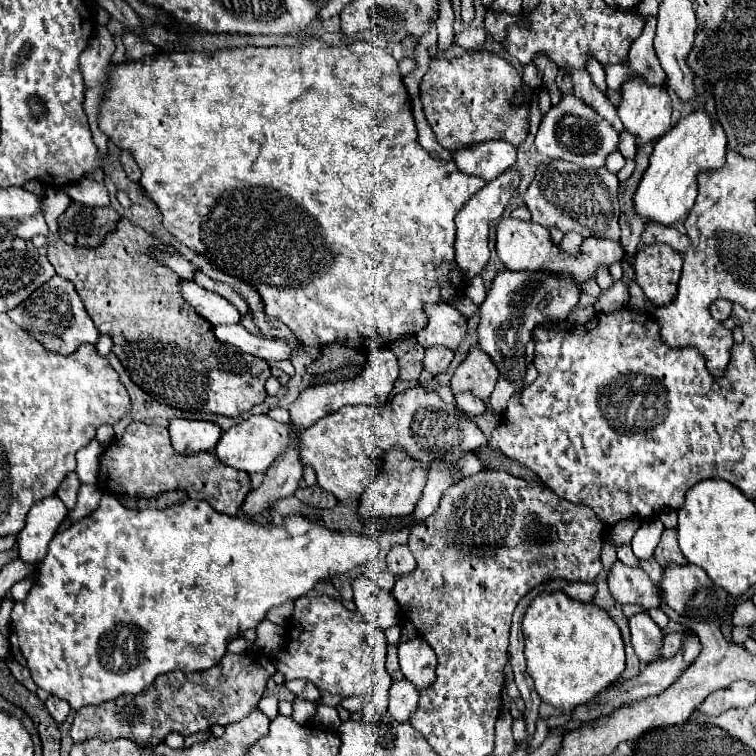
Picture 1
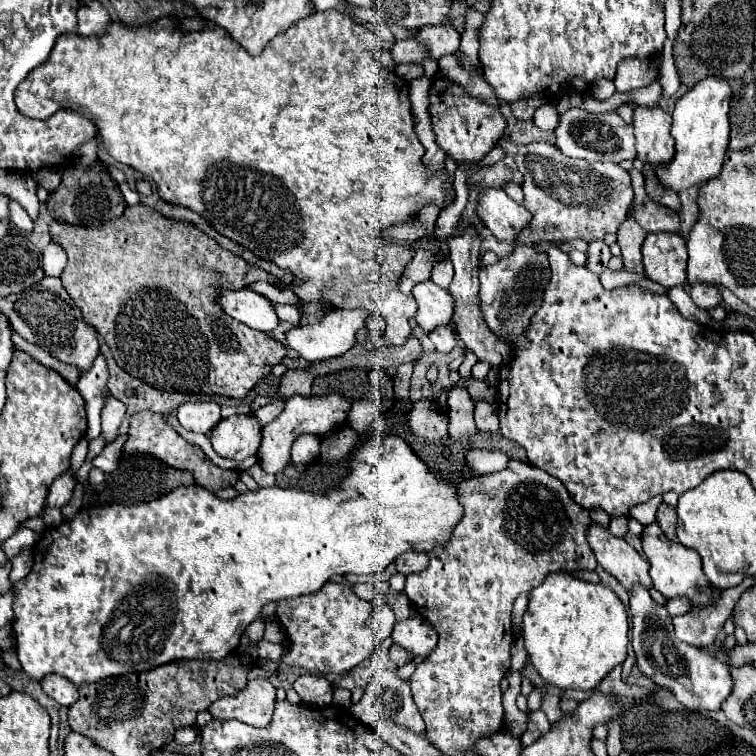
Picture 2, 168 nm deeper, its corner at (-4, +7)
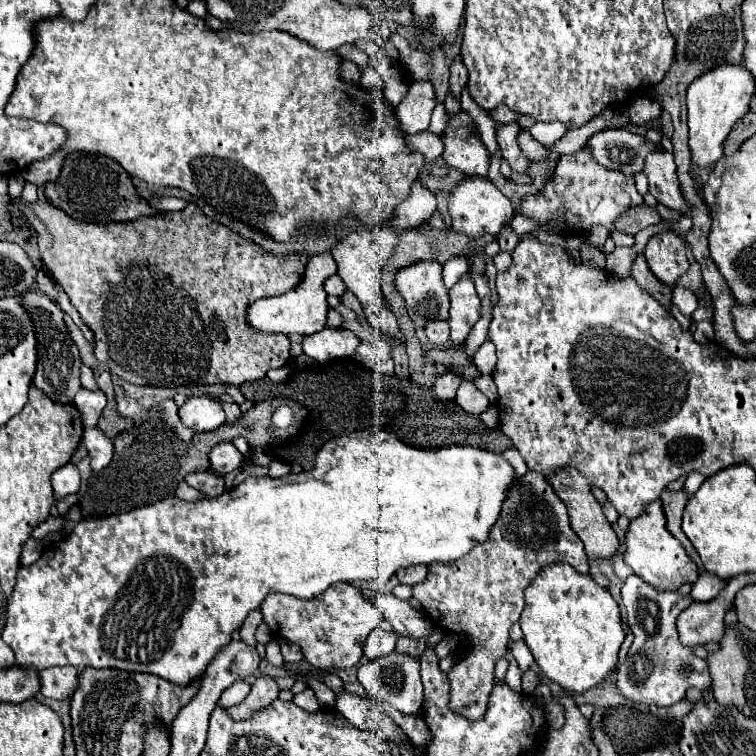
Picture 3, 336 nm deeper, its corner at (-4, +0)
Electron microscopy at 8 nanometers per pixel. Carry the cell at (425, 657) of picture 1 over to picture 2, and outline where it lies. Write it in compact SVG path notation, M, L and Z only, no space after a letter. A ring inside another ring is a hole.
M414 616L394 624L392 640L416 656L428 656L438 644L438 634L426 618Z

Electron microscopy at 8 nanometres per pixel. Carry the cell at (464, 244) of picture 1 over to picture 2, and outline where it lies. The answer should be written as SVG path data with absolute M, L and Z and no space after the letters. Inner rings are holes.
M466 230L464 236L450 238L450 260L454 264L454 278L450 282L448 292L456 300L456 310L452 314L452 322L456 324L456 334L458 338L466 344L468 350L472 350L478 360L490 362L494 368L500 368L504 362L508 364L512 360L512 346L504 344L504 340L496 338L492 330L488 330L488 324L484 322L480 314L480 298L478 298L478 266L480 266L480 238L474 234L474 230Z

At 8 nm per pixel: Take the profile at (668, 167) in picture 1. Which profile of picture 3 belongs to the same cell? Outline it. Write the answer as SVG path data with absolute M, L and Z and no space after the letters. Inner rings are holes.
M720 65L688 87L688 129L690 129L690 153L698 167L714 167L724 157L724 141L732 125L748 111L748 103L754 95L752 75L744 67Z

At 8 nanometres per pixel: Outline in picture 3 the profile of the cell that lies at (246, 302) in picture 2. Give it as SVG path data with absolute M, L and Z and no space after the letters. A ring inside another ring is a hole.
M322 253L312 257L306 263L306 275L304 281L288 291L286 295L280 297L266 297L266 299L258 299L254 303L248 305L246 309L246 321L248 325L252 325L252 329L260 331L260 333L298 333L298 335L312 335L320 329L326 327L326 313L328 313L328 303L326 303L326 293L324 293L324 279L336 273L336 261L332 259L330 253Z

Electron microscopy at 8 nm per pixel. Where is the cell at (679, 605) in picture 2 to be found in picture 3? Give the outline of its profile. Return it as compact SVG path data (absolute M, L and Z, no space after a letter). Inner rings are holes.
M702 573L700 579L692 585L692 591L690 591L690 597L692 601L696 603L706 603L706 601L712 601L722 589L724 589L726 581L720 581L716 577L712 577L710 573Z

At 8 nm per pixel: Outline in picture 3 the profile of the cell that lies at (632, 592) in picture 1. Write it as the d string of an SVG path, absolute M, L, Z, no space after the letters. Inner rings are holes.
M560 469L560 473L556 473L558 477L552 477L550 485L554 487L556 495L566 503L568 513L570 513L570 525L576 531L576 535L582 539L584 547L586 547L586 555L588 557L602 557L602 559L612 559L618 551L620 551L620 539L616 537L614 529L608 525L600 503L594 499L592 491L588 489L588 483L584 481L584 477L580 477L580 473L576 473L576 469Z

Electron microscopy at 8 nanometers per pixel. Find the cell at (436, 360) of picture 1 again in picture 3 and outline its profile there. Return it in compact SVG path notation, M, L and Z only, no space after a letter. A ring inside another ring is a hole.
M432 321L426 325L426 335L432 345L444 345L450 341L450 331L448 331L448 321Z

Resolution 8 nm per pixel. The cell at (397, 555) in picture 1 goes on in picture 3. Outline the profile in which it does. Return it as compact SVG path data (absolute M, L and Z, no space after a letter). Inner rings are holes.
M414 565L414 567L408 567L408 569L400 569L396 573L398 581L404 583L404 585L416 585L416 583L424 581L426 575L428 575L428 567L424 567L424 565Z

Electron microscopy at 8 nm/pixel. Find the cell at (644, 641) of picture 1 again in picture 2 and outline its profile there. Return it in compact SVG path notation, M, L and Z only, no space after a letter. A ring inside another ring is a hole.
M644 586L630 590L632 612L632 648L638 670L656 686L670 690L680 704L690 710L720 710L722 702L732 690L732 676L728 664L702 648L688 646L674 636L672 616L664 604L656 604Z

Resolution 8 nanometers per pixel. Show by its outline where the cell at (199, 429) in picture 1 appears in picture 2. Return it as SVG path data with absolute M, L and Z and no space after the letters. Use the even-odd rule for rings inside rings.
M184 402L178 410L182 428L208 434L220 422L220 406L216 402Z

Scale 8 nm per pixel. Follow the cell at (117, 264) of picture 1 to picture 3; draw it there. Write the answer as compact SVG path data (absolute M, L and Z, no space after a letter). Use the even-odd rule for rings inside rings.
M32 203L30 207L22 207L22 215L28 219L28 223L34 227L34 231L38 233L38 247L42 253L42 261L46 271L64 287L64 291L70 297L70 303L76 307L76 311L80 313L82 321L90 327L90 331L94 333L94 357L108 365L110 373L134 383L134 385L154 385L154 387L188 387L188 385L244 385L248 381L256 381L262 379L268 369L272 367L284 367L288 357L290 357L290 341L286 335L266 335L266 333L256 333L256 329L252 329L246 321L244 321L244 309L248 307L248 303L260 299L260 297L274 297L274 295L284 295L290 289L294 289L302 277L304 277L304 265L306 265L306 257L288 257L288 259L278 259L272 255L266 255L260 247L256 247L254 243L242 239L240 235L236 235L234 231L230 231L224 225L212 223L210 219L206 219L200 209L190 203L186 205L182 211L166 211L162 215L156 217L148 217L142 215L134 221L126 221L126 223L108 223L108 225L96 225L96 223L80 223L72 217L68 217L66 213L60 213L54 205L48 203Z

